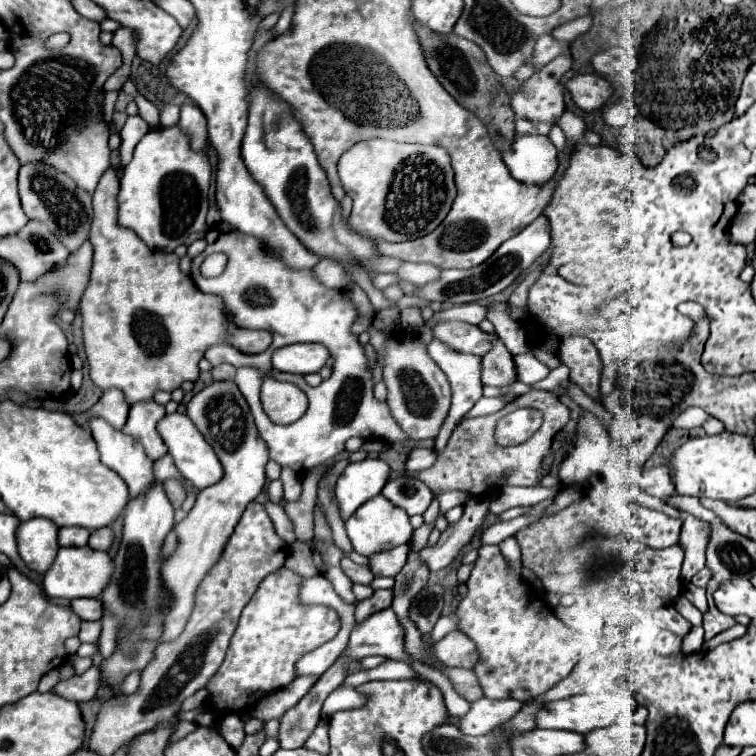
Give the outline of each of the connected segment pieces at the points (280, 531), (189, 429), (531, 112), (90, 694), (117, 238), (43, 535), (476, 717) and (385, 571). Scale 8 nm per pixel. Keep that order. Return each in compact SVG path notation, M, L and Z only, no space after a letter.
M268 501L265 504L266 511L270 516L276 533L288 544L292 544L296 538L293 524L287 517L282 506Z
M174 412L174 414L166 414L160 422L158 422L158 434L162 436L164 444L168 446L168 452L172 454L174 458L174 464L178 468L178 472L192 484L196 486L198 490L210 486L210 484L216 484L220 478L222 478L222 464L218 462L216 454L212 452L210 444L204 440L204 436L194 428L194 422L186 416L186 414L180 414L180 412Z
M570 54L566 56L556 56L552 62L540 68L540 72L534 72L532 78L528 78L522 86L522 90L512 96L512 110L516 112L518 118L532 120L532 122L546 122L550 126L558 124L558 118L564 114L564 100L562 100L562 84L560 76L572 68L572 58Z
M96 643L96 646L98 650L93 656L92 668L88 668L82 676L74 674L68 680L60 680L54 686L54 694L62 696L62 698L68 698L68 700L74 700L74 702L88 702L88 700L92 700L96 696L96 690L98 690L98 686L101 686L98 664L101 664L103 660L99 651L99 644Z
M110 168L98 182L96 192L92 194L94 218L90 226L90 242L94 246L94 264L90 274L90 284L80 302L82 316L82 338L84 350L88 356L90 378L92 382L106 388L120 388L126 394L128 404L148 400L156 390L172 392L182 382L198 380L198 362L204 352L220 342L232 344L244 354L264 352L272 336L264 330L238 328L232 322L232 316L224 312L224 302L216 294L204 294L196 288L192 278L184 274L178 266L180 258L174 252L156 252L150 250L130 228L118 224L118 172Z
M32 518L18 528L18 552L26 566L38 574L44 574L60 548L58 526L48 518Z
M480 698L472 704L470 712L460 720L464 734L488 734L496 726L508 722L522 708L520 700L488 700Z
M408 544L396 546L392 550L386 552L376 552L372 556L368 556L368 568L372 570L374 576L396 576L400 572L400 568L406 564L408 558Z

